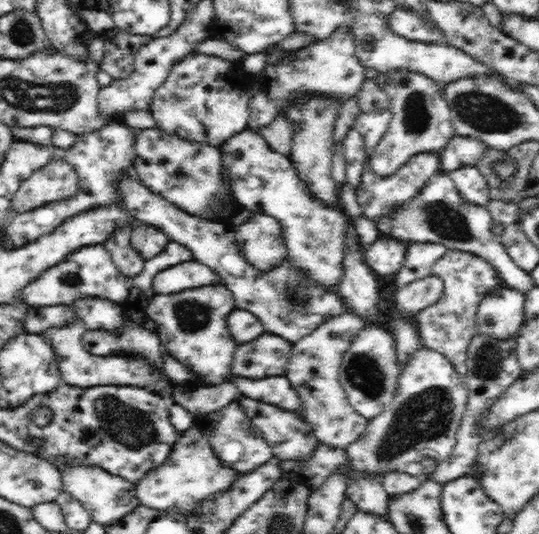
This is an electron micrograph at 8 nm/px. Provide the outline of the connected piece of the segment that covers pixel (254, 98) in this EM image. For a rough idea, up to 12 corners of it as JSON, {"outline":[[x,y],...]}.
{"outline":[[348,28],[254,78],[248,131],[296,96],[354,98],[365,68]]}

